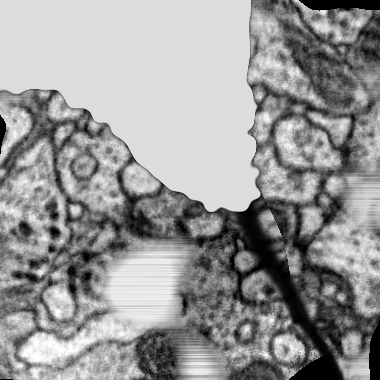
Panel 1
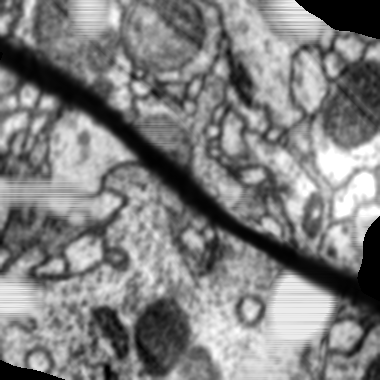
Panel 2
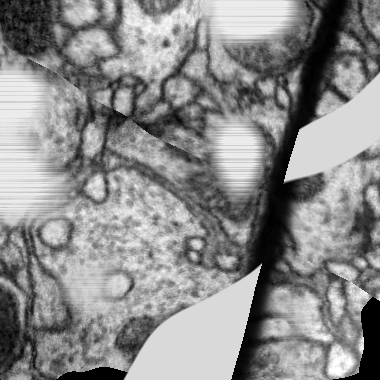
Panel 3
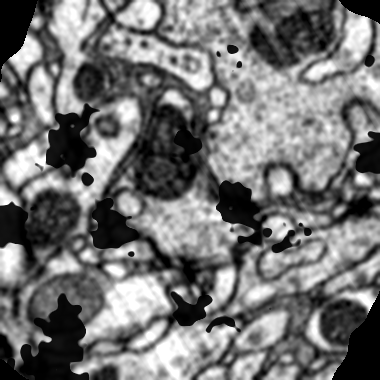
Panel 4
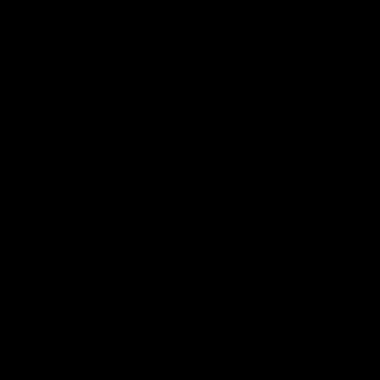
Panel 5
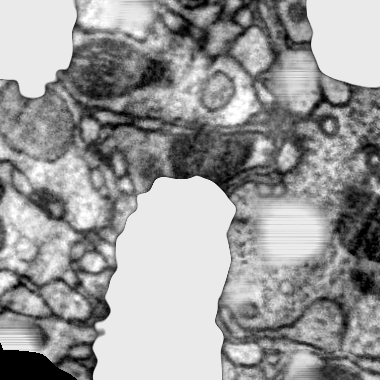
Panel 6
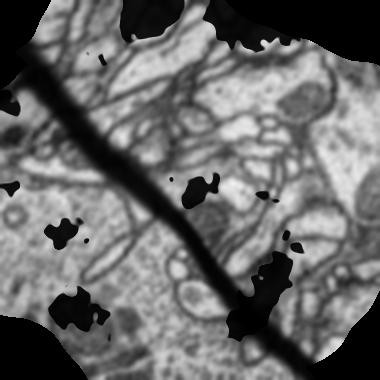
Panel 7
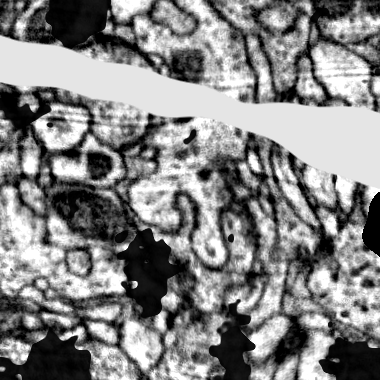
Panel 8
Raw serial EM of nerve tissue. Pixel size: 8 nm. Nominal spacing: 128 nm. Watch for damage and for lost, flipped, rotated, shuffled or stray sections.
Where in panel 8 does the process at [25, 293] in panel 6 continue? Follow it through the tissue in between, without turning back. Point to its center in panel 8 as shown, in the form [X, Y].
[319, 178]

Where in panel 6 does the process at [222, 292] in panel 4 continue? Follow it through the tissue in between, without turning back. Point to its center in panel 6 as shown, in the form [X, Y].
[92, 263]

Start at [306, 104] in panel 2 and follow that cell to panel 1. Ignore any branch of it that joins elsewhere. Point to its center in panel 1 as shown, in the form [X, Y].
[14, 242]

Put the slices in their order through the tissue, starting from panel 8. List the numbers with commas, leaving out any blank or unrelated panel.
8, 1, 7, 4, 6, 3, 2

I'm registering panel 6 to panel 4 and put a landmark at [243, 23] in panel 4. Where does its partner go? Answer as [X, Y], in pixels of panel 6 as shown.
[365, 176]

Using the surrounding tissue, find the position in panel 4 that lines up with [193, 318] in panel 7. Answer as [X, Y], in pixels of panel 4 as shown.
[201, 37]

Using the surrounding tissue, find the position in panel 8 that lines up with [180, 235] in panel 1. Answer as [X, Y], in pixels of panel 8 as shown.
[212, 298]

